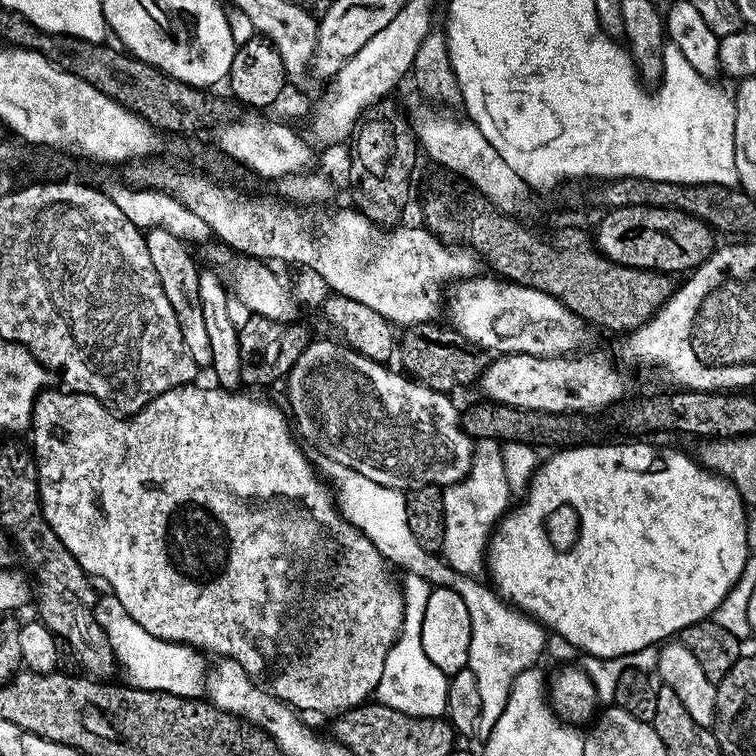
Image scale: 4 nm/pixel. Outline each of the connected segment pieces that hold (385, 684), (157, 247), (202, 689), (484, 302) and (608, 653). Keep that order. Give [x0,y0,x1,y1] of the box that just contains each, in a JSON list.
[[374,574,448,718],[144,228,211,366],[96,594,206,698],[446,274,589,356],[486,444,748,660]]

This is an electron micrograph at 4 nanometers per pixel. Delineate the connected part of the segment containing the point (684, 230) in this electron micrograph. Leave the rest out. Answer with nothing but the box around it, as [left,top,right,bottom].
[594,206,718,274]

